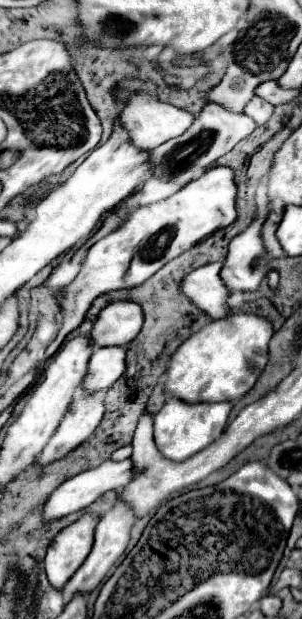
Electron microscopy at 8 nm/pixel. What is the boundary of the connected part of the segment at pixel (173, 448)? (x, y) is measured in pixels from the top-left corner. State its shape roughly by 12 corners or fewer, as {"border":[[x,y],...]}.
{"border":[[167,397],[155,445],[185,461],[217,441],[233,403]]}

